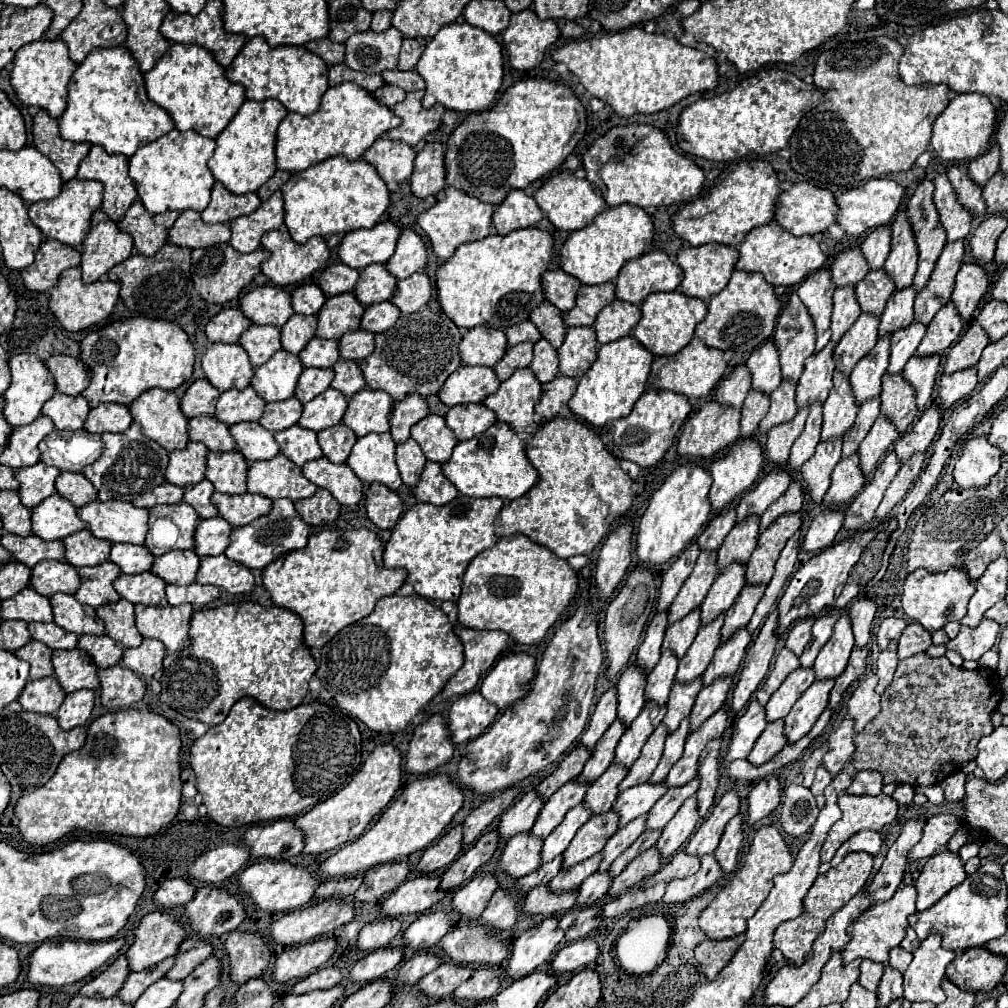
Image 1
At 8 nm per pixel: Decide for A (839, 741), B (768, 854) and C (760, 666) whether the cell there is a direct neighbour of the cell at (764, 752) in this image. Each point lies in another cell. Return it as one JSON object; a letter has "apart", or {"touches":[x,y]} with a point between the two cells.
{"A":"apart","B":"apart","C":"apart"}

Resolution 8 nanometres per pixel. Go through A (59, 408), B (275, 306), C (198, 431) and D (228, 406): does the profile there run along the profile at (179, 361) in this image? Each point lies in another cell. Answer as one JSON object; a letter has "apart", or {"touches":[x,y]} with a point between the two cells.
{"A":{"touches":[86,400]},"B":"apart","C":"apart","D":"apart"}

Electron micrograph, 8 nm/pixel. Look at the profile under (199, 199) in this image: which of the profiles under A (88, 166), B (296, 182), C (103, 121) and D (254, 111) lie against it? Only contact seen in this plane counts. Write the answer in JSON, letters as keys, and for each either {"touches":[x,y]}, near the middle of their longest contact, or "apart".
{"A":{"touches":[132,178]},"B":"apart","C":{"touches":[152,141]},"D":{"touches":[208,161]}}

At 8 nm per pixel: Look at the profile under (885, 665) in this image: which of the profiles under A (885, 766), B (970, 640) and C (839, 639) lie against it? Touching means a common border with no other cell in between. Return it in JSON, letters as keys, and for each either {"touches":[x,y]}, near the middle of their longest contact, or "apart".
{"A":{"touches":[892,677]},"B":"apart","C":"apart"}

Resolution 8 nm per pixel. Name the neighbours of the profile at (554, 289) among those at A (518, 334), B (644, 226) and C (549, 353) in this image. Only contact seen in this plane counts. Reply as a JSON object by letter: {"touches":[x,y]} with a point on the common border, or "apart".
{"A":"apart","B":{"touches":[572,275]},"C":"apart"}

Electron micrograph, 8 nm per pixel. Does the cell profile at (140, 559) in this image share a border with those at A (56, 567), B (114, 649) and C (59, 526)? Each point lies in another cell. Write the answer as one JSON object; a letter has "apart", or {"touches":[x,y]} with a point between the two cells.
{"A":"apart","B":"apart","C":"apart"}

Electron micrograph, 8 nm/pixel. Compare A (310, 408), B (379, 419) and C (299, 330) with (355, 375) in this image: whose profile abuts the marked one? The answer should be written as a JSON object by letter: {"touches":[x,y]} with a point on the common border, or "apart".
{"A":{"touches":[340,391]},"B":{"touches":[357,392]},"C":"apart"}

